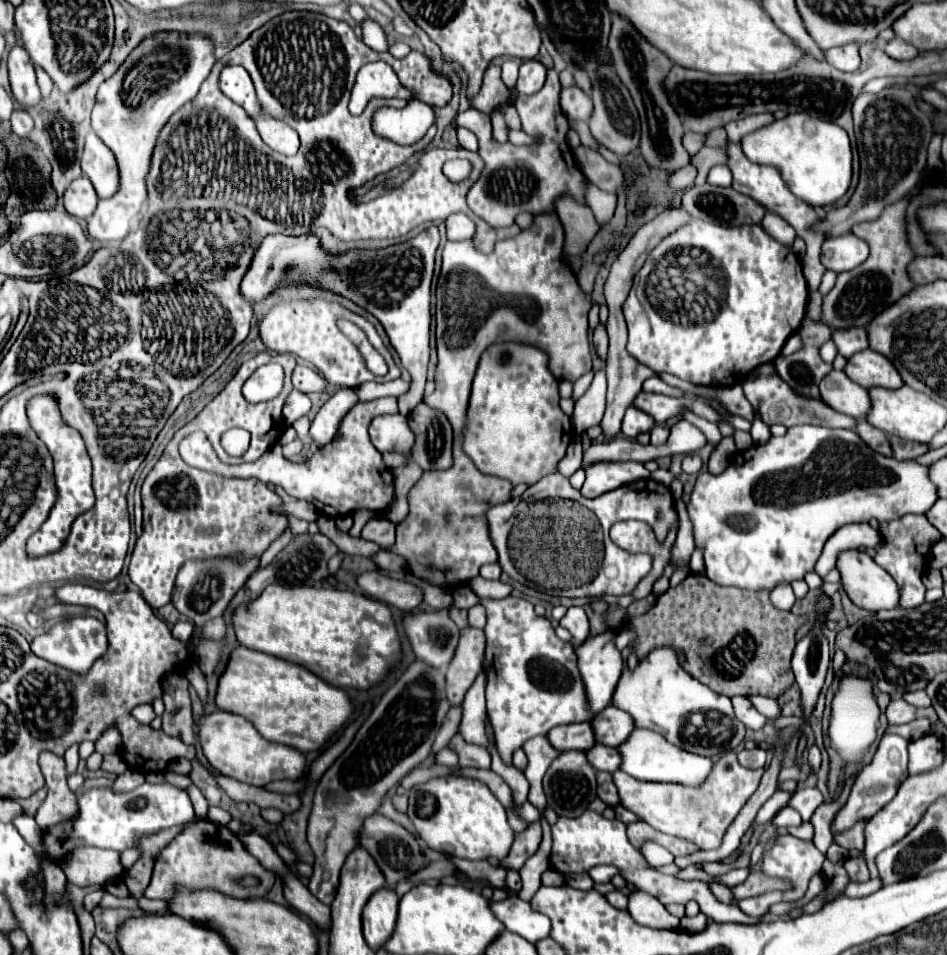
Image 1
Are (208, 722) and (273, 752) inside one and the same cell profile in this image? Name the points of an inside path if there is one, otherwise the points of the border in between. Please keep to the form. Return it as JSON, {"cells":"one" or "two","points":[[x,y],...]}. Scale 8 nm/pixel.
{"cells":"one","points":[[226,739]]}

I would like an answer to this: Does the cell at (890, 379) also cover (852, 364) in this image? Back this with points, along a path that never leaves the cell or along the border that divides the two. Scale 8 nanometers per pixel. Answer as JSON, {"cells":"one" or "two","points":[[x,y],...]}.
{"cells":"one","points":[[871,366]]}

